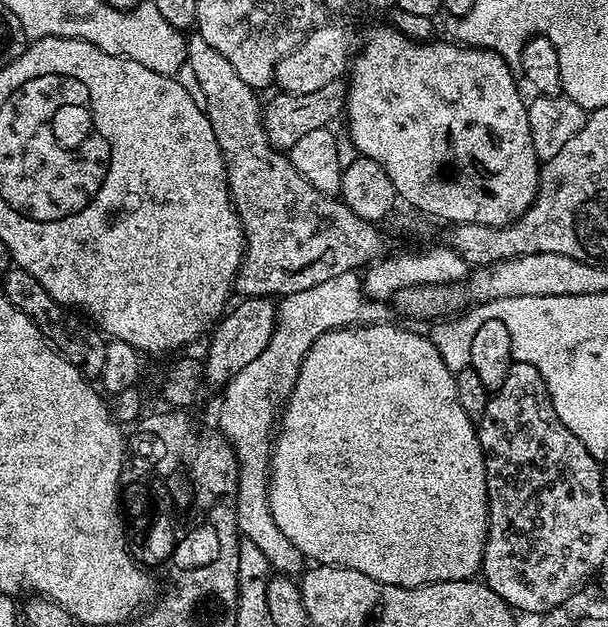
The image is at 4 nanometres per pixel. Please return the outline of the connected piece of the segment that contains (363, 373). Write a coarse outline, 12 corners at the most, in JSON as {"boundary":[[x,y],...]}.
{"boundary":[[429,337],[314,341],[270,511],[314,564],[479,573],[486,461]]}

